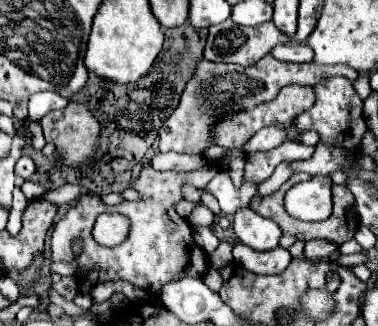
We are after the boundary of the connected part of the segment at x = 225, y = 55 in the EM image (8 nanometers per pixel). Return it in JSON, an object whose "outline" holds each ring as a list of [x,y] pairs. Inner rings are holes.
{"outline":[[[228,18],[222,24],[210,26],[210,36],[204,48],[204,58],[208,58],[210,62],[232,62],[240,66],[252,66],[260,58],[264,58],[276,44],[286,44],[286,42],[290,42],[290,38],[284,36],[284,32],[280,32],[274,26],[274,22],[264,22],[260,26],[248,28],[248,26],[238,26],[236,22]]]}

